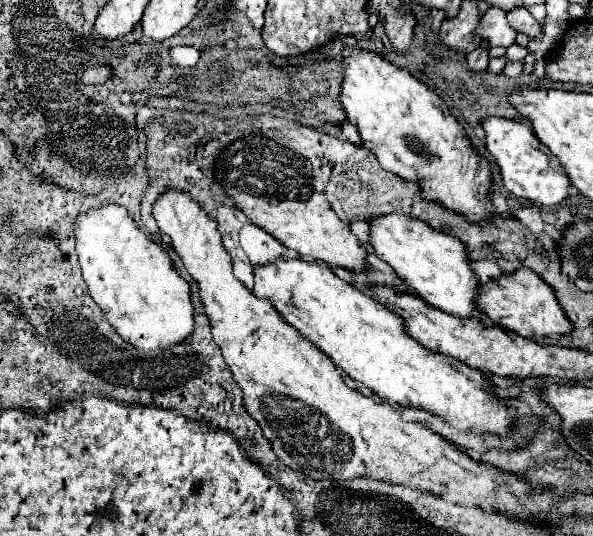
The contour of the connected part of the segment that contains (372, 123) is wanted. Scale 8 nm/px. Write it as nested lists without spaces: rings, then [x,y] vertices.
[[[344,48],[344,50],[342,50],[342,60],[346,62],[346,66],[342,68],[342,90],[340,90],[340,102],[342,102],[342,108],[344,108],[344,112],[346,112],[346,120],[358,128],[358,134],[360,134],[360,138],[362,138],[362,144],[364,144],[364,146],[366,146],[366,148],[378,158],[380,166],[382,166],[384,170],[390,170],[390,172],[402,176],[404,180],[414,180],[414,182],[418,182],[418,184],[422,186],[422,196],[424,196],[426,200],[440,202],[444,208],[454,210],[454,212],[460,212],[460,214],[464,214],[464,216],[466,216],[468,220],[472,220],[472,222],[486,220],[486,218],[494,216],[496,210],[494,210],[492,202],[488,200],[490,186],[492,186],[490,164],[488,164],[488,160],[480,160],[478,152],[472,148],[470,140],[466,138],[464,128],[462,128],[462,126],[458,124],[458,120],[450,114],[450,110],[448,110],[448,106],[444,104],[444,100],[442,100],[434,90],[430,90],[424,82],[420,82],[418,78],[414,78],[406,68],[398,68],[398,66],[394,66],[392,62],[384,60],[382,56],[378,56],[376,52],[368,52],[368,50],[360,50],[360,48]]]

